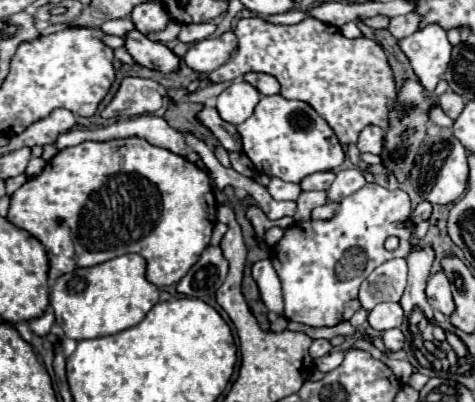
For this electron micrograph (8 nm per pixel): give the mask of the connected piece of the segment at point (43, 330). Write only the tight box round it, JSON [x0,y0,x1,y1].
[29,307,55,337]

